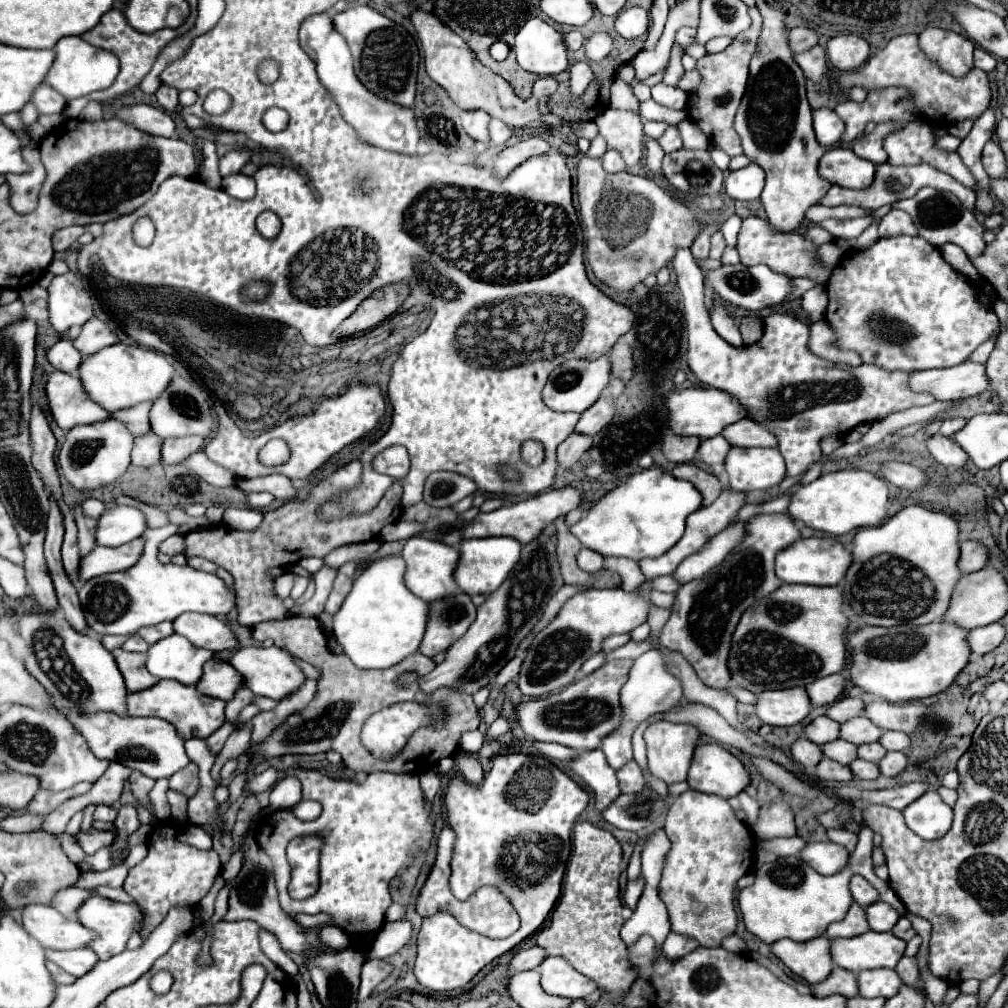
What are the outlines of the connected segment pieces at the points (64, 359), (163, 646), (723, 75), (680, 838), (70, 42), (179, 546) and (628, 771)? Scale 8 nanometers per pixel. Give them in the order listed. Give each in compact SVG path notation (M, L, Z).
M59 339L51 349L47 349L47 361L59 371L75 373L81 361L81 353L77 353L69 339Z
M173 633L149 647L145 667L157 679L175 679L183 685L195 685L203 673L203 663L211 657L211 651L199 649L185 637Z
M755 7L749 9L751 13L751 29L747 29L747 33L741 33L725 51L715 53L715 55L705 55L697 61L697 71L701 73L701 83L697 85L697 89L687 91L687 105L685 111L689 115L689 119L693 123L697 123L701 127L701 131L709 137L709 141L723 149L729 157L741 155L741 137L737 135L737 131L733 129L733 119L737 113L737 107L745 95L745 87L747 87L747 79L749 79L749 63L755 55L755 47L761 35L761 25L763 19L759 15L759 11Z
M689 789L671 803L665 819L665 833L669 835L673 847L665 861L663 879L659 883L659 897L667 905L671 929L679 935L695 939L701 947L717 947L723 937L735 933L735 883L751 867L751 841L743 841L743 823L737 821L725 799Z
M63 37L57 41L53 51L55 51L55 61L49 73L45 75L43 83L53 87L57 93L61 93L67 99L77 99L89 95L91 91L107 89L119 73L119 61L111 53L85 43L81 37Z
M173 535L169 539L165 539L161 545L159 545L159 551L161 553L167 553L167 555L177 555L177 553L183 553L183 537L181 535Z
M631 761L623 769L619 769L617 779L619 779L621 793L641 793L645 789L641 769L639 769L639 765L635 761Z

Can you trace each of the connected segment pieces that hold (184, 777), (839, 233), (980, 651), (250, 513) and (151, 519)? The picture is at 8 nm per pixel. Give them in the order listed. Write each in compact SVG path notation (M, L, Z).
M189 763L185 769L177 771L175 775L171 775L171 789L179 791L187 797L193 797L199 789L199 777L197 777L197 765Z
M859 217L851 221L823 221L819 223L823 229L827 229L833 237L843 237L843 239L857 239L871 223L877 223L877 217Z
M991 623L991 625L969 631L967 645L973 655L985 655L995 647L999 647L1003 637L1005 637L1005 627L1001 623Z
M227 507L223 513L223 523L233 527L233 529L245 529L251 531L255 529L263 519L261 511L255 509L239 509L239 507Z
M119 497L117 501L119 501L119 503L127 503L127 505L133 505L133 507L141 509L141 511L147 515L147 523L149 523L149 525L167 525L167 523L169 523L167 513L157 511L157 509L155 509L155 507L151 507L151 505L145 505L145 503L139 503L139 501L133 501L133 499L127 499L127 497Z

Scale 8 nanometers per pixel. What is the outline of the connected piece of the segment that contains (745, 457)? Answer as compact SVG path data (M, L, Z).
M731 447L725 457L729 489L759 491L775 487L785 477L785 461L777 449Z

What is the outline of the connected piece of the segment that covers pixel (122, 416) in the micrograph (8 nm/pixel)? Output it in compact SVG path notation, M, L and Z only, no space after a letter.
M145 401L145 403L133 405L133 407L115 411L115 413L111 413L111 417L117 419L117 421L121 421L121 423L125 423L125 427L127 427L133 435L139 435L139 433L147 433L147 431L149 431L149 421L147 421L149 409L151 409L151 403Z

